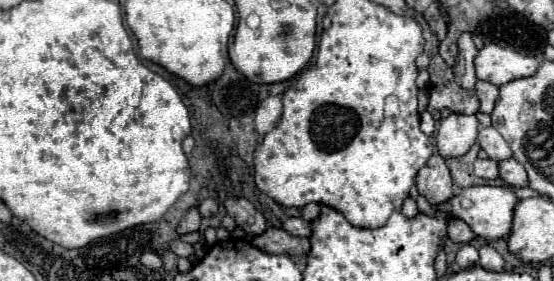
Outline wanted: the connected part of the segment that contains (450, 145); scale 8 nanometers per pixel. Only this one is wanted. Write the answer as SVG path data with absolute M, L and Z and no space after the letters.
M457 115L441 119L437 129L437 153L441 157L461 157L465 155L477 139L479 121L475 115Z

